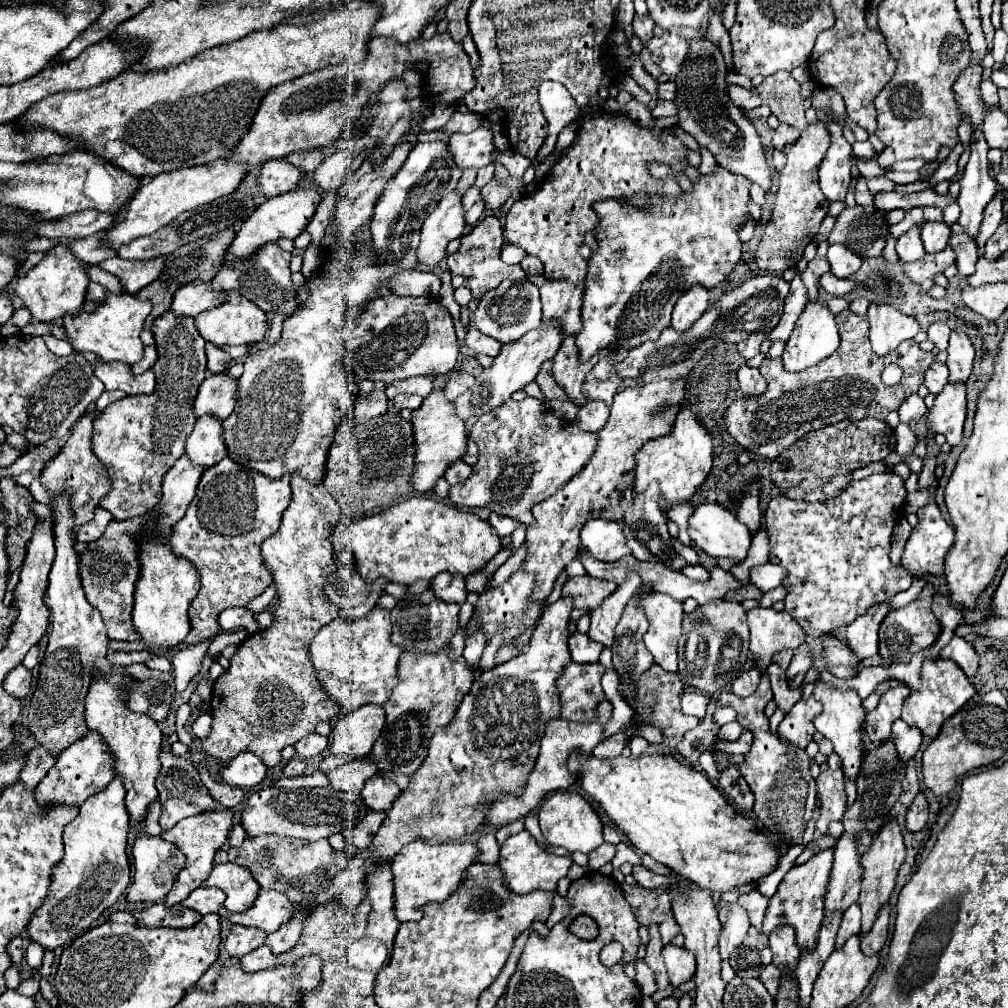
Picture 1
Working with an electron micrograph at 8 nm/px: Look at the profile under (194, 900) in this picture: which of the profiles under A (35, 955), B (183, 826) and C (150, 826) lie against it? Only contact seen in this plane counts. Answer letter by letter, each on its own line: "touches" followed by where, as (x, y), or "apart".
A: apart
B: touches (190, 893)
C: apart

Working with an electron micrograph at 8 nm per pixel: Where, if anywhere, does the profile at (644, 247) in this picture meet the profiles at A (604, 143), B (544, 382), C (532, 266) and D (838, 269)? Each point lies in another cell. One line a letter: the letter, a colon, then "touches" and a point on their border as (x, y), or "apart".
A: touches (627, 204)
B: apart
C: apart
D: apart

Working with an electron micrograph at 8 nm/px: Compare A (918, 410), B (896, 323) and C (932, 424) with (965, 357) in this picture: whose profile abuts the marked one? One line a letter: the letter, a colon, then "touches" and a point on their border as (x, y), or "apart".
A: apart
B: apart
C: touches (957, 382)

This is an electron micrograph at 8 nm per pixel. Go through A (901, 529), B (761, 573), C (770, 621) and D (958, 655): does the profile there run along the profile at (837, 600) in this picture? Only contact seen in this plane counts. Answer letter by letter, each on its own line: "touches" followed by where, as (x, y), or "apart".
A: touches (891, 542)
B: touches (782, 568)
C: touches (797, 622)
D: apart

